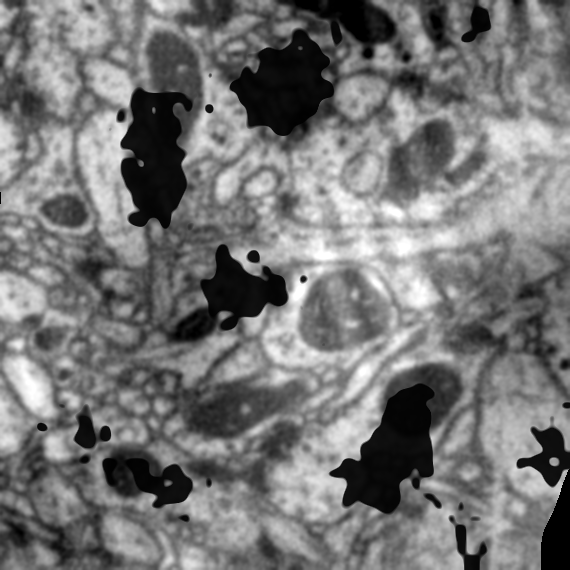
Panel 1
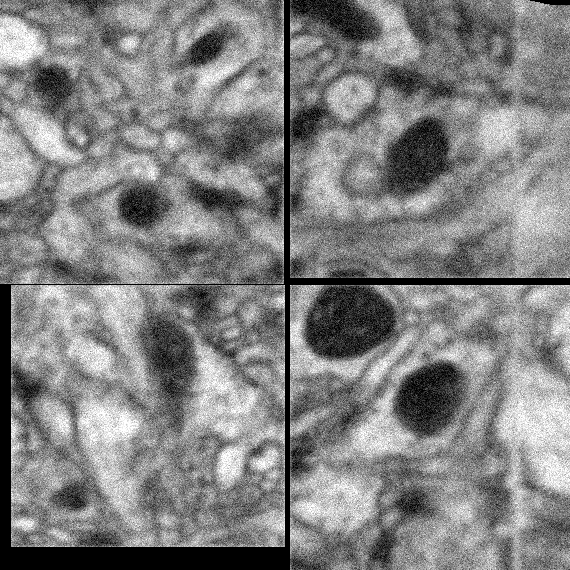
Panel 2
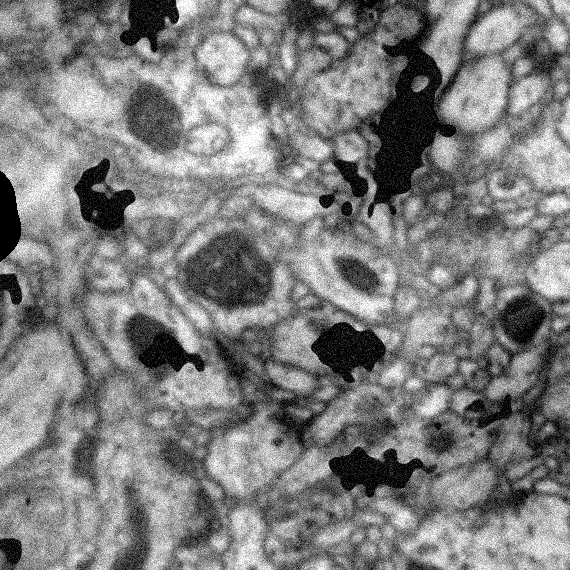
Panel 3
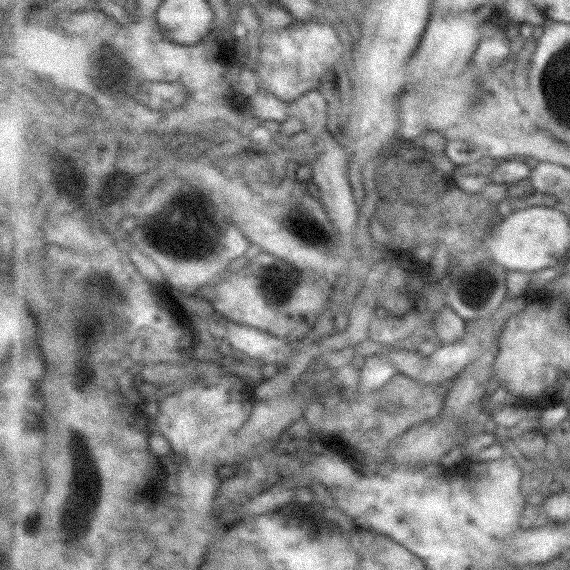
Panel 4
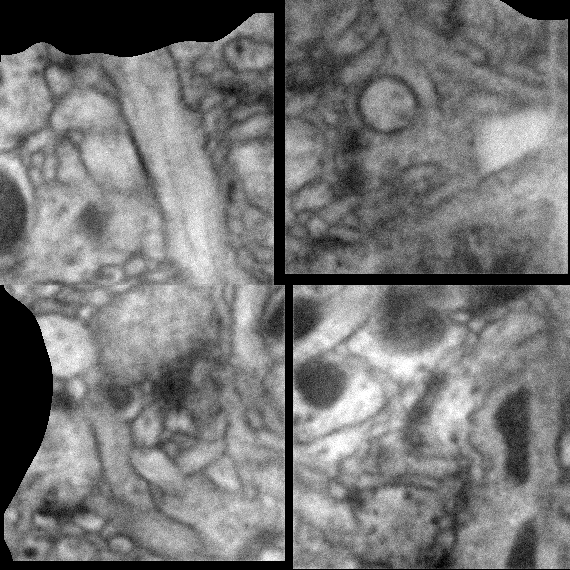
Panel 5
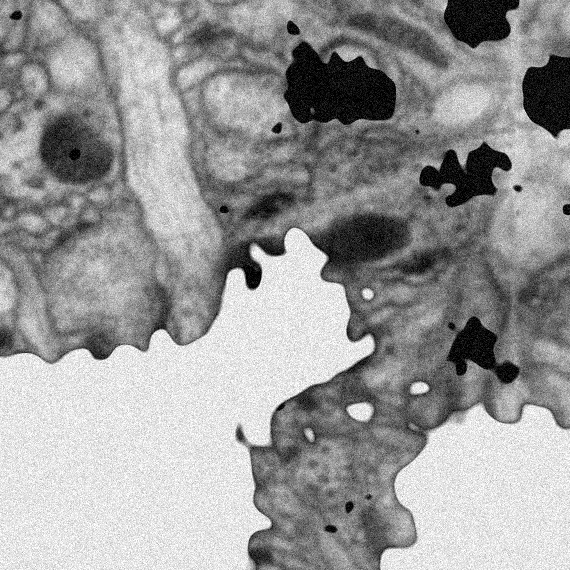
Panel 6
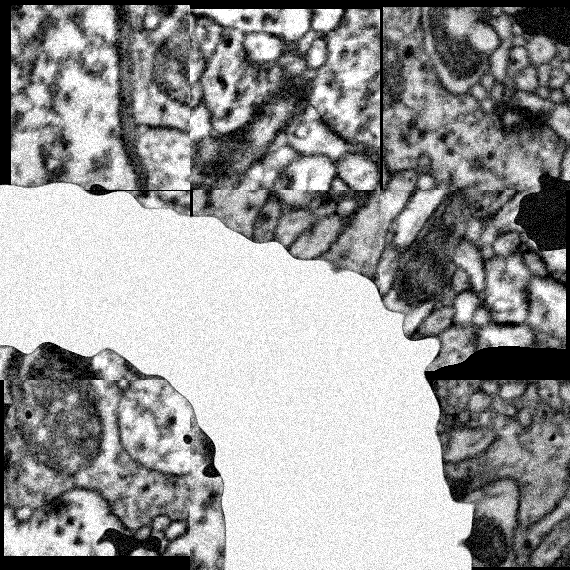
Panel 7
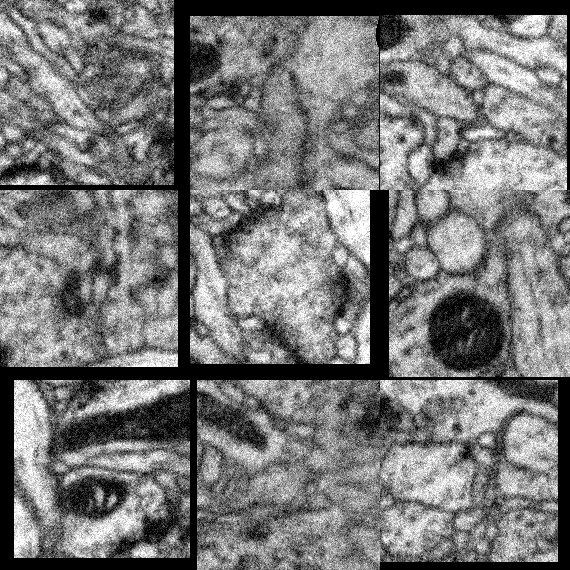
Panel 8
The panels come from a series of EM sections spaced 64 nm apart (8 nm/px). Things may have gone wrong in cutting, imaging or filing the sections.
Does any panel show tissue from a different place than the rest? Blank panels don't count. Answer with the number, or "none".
7

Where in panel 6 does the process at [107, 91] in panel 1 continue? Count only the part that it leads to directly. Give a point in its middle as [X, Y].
[47, 24]

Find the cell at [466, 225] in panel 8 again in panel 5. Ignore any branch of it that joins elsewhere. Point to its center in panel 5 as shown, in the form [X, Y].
[111, 157]

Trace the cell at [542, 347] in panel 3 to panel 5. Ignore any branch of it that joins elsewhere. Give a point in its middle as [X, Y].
[156, 466]

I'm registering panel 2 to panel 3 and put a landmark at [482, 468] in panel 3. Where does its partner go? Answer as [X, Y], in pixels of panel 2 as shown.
[97, 238]

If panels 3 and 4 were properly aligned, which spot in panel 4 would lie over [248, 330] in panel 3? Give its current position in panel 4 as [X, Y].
[202, 288]

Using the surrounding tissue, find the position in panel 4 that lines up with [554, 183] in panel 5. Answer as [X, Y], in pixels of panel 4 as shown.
[22, 105]

